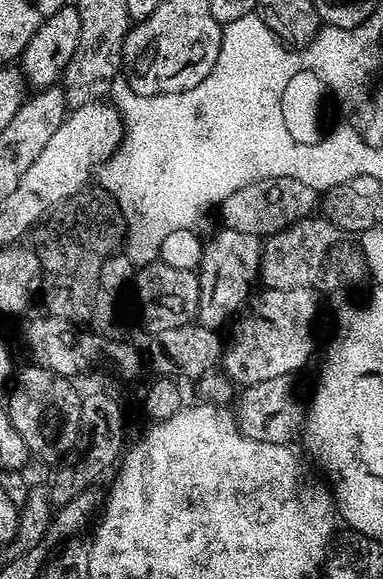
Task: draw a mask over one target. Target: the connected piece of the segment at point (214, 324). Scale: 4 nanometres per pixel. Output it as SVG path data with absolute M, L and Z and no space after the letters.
M219 229L211 240L209 238L206 240L203 256L197 268L198 326L219 329L223 322L226 324L244 306L242 303L246 301L247 294L251 291L251 273L253 275L256 272L260 257L260 240L249 233Z

